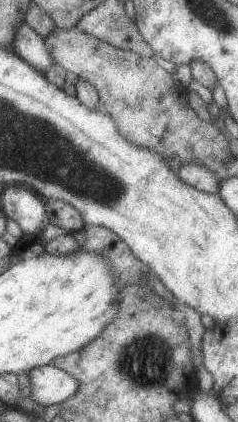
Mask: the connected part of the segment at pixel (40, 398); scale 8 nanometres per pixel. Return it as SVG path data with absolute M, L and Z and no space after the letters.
M54 362L34 368L27 374L33 385L32 397L42 405L60 404L77 394L78 380L61 370Z

